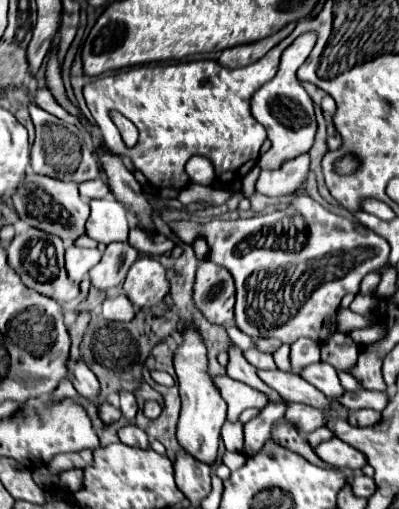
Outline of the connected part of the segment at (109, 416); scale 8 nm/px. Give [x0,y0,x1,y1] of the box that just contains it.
[100,403,122,423]

